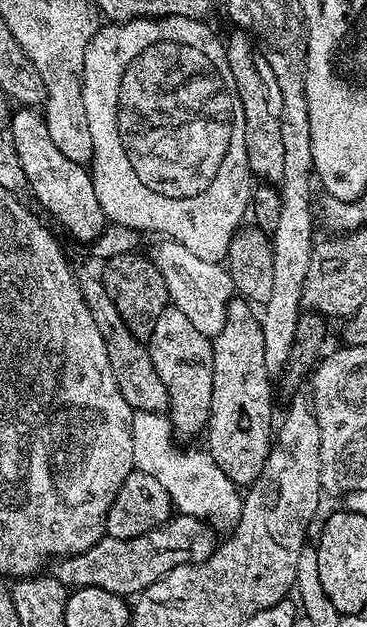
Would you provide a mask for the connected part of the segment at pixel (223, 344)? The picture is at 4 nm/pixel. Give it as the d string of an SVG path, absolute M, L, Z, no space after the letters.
M233 298L228 304L228 317L222 330L212 340L212 365L214 386L210 398L210 418L206 429L206 449L214 462L222 468L237 486L251 486L262 474L274 443L274 420L272 424L272 384L266 370L266 346L262 342L262 326L253 305L243 298Z

